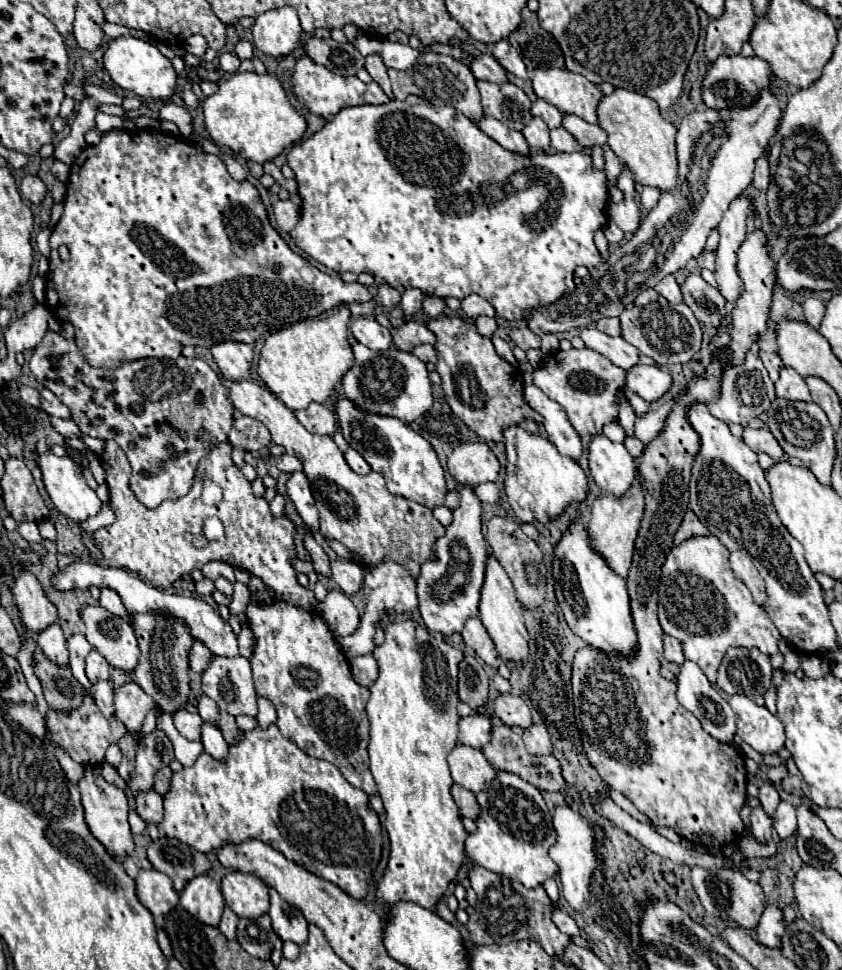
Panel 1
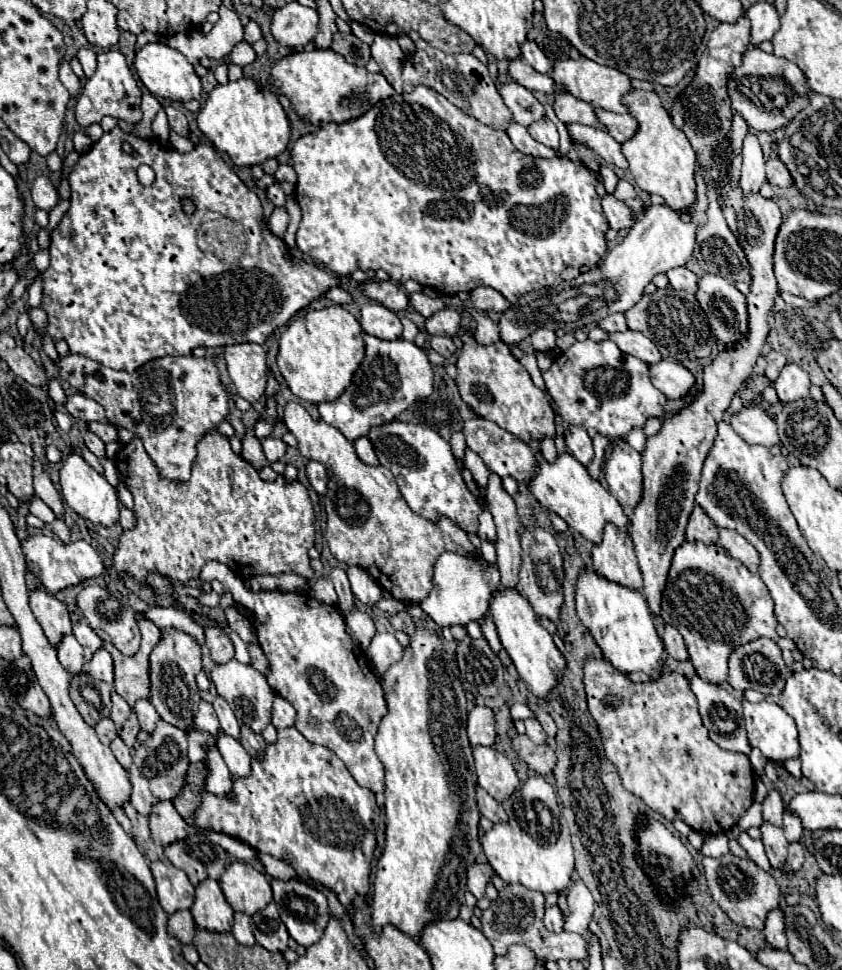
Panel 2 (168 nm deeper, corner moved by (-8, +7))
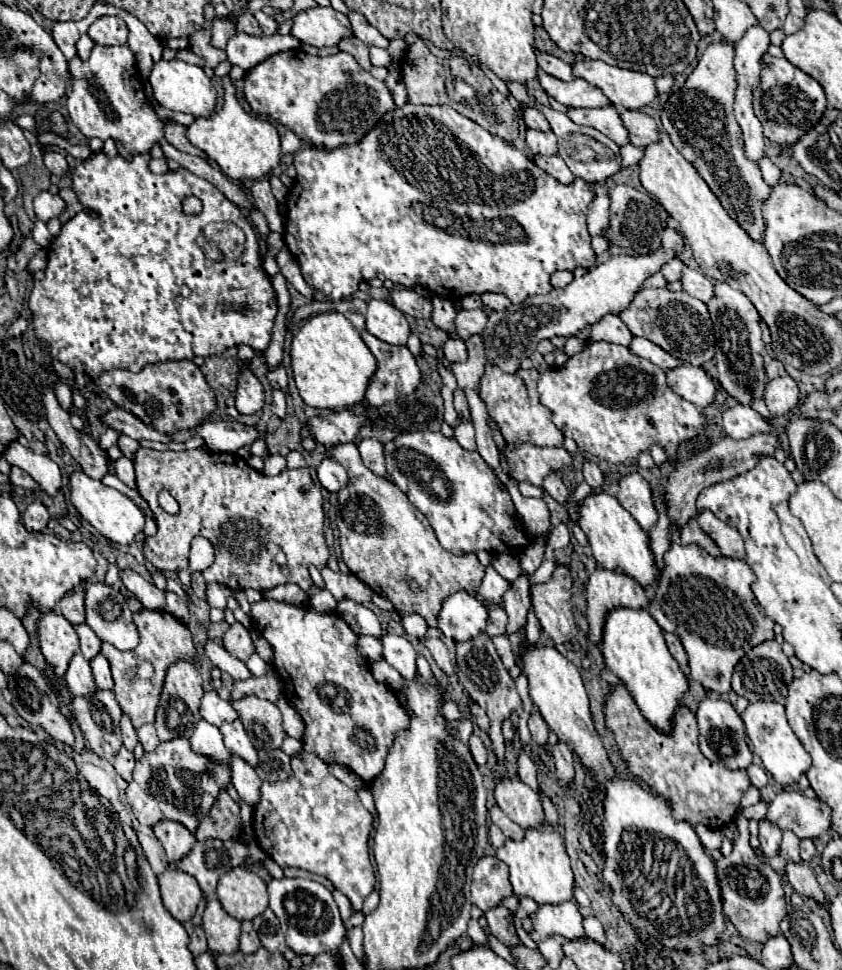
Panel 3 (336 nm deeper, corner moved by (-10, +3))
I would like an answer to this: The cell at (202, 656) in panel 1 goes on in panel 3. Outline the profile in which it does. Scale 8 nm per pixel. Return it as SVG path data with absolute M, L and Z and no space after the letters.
M235 623L235 625L229 627L229 631L223 637L223 643L225 643L225 649L231 655L235 655L237 659L241 659L241 661L249 659L249 655L255 653L253 639L251 639L249 631L241 623Z

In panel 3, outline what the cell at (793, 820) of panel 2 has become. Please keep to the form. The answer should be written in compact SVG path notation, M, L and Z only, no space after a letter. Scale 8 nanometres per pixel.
M785 831L783 833L783 841L781 841L781 849L779 854L772 858L767 858L763 855L760 849L756 849L757 855L771 865L777 873L785 873L785 867L789 863L803 863L799 857L799 837L793 831Z

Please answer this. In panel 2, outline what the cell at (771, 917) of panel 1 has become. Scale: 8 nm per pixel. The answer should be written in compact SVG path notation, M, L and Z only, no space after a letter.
M773 909L773 911L767 915L763 935L765 935L765 941L767 941L769 947L775 947L775 949L785 949L785 947L787 947L785 923L783 923L783 913L781 913L781 909Z

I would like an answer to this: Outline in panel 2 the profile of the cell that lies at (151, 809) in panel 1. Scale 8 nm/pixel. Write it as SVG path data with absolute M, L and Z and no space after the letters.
M155 803L149 815L149 827L155 843L169 845L173 841L185 839L191 833L197 833L197 827L191 827L183 821L183 817L175 811L173 803Z

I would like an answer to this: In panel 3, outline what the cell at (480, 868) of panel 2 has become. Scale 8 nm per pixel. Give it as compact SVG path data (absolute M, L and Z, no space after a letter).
M481 857L473 869L471 903L481 911L493 909L501 899L513 895L509 883L509 869L497 857Z

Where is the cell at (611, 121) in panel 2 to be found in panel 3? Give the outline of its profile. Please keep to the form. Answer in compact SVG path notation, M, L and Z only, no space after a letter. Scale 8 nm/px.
M621 111L621 119L629 129L631 143L637 147L647 147L659 139L659 127L655 119L645 115L643 111Z

